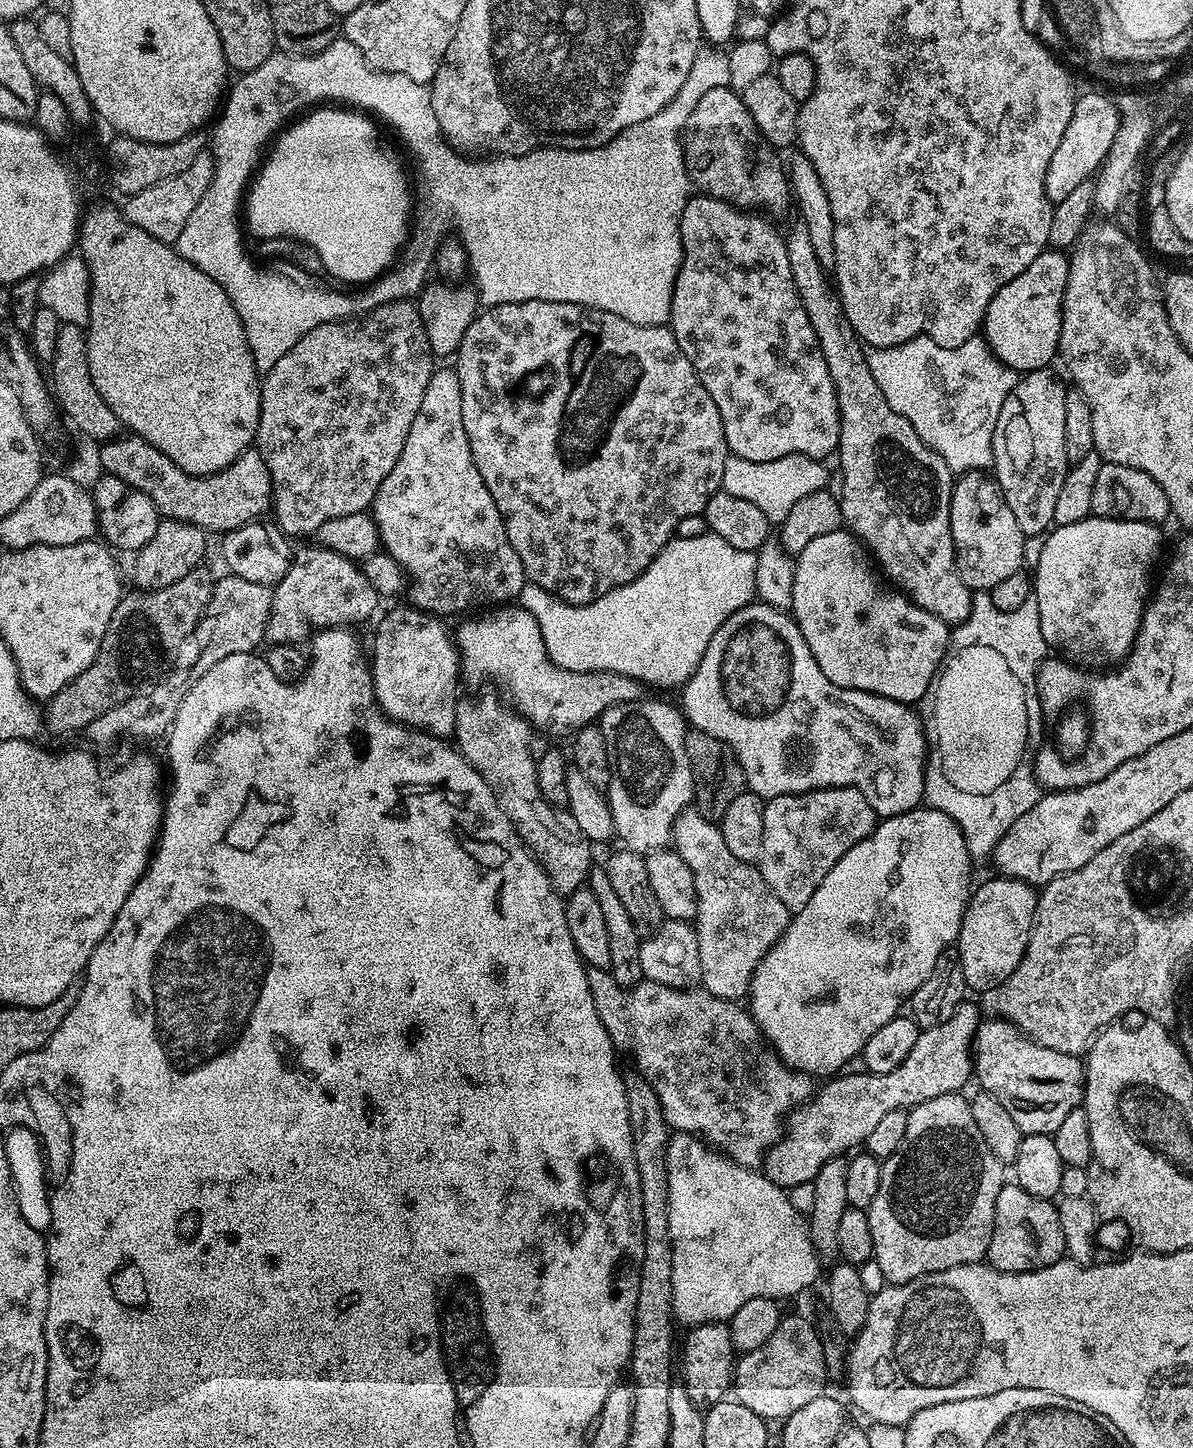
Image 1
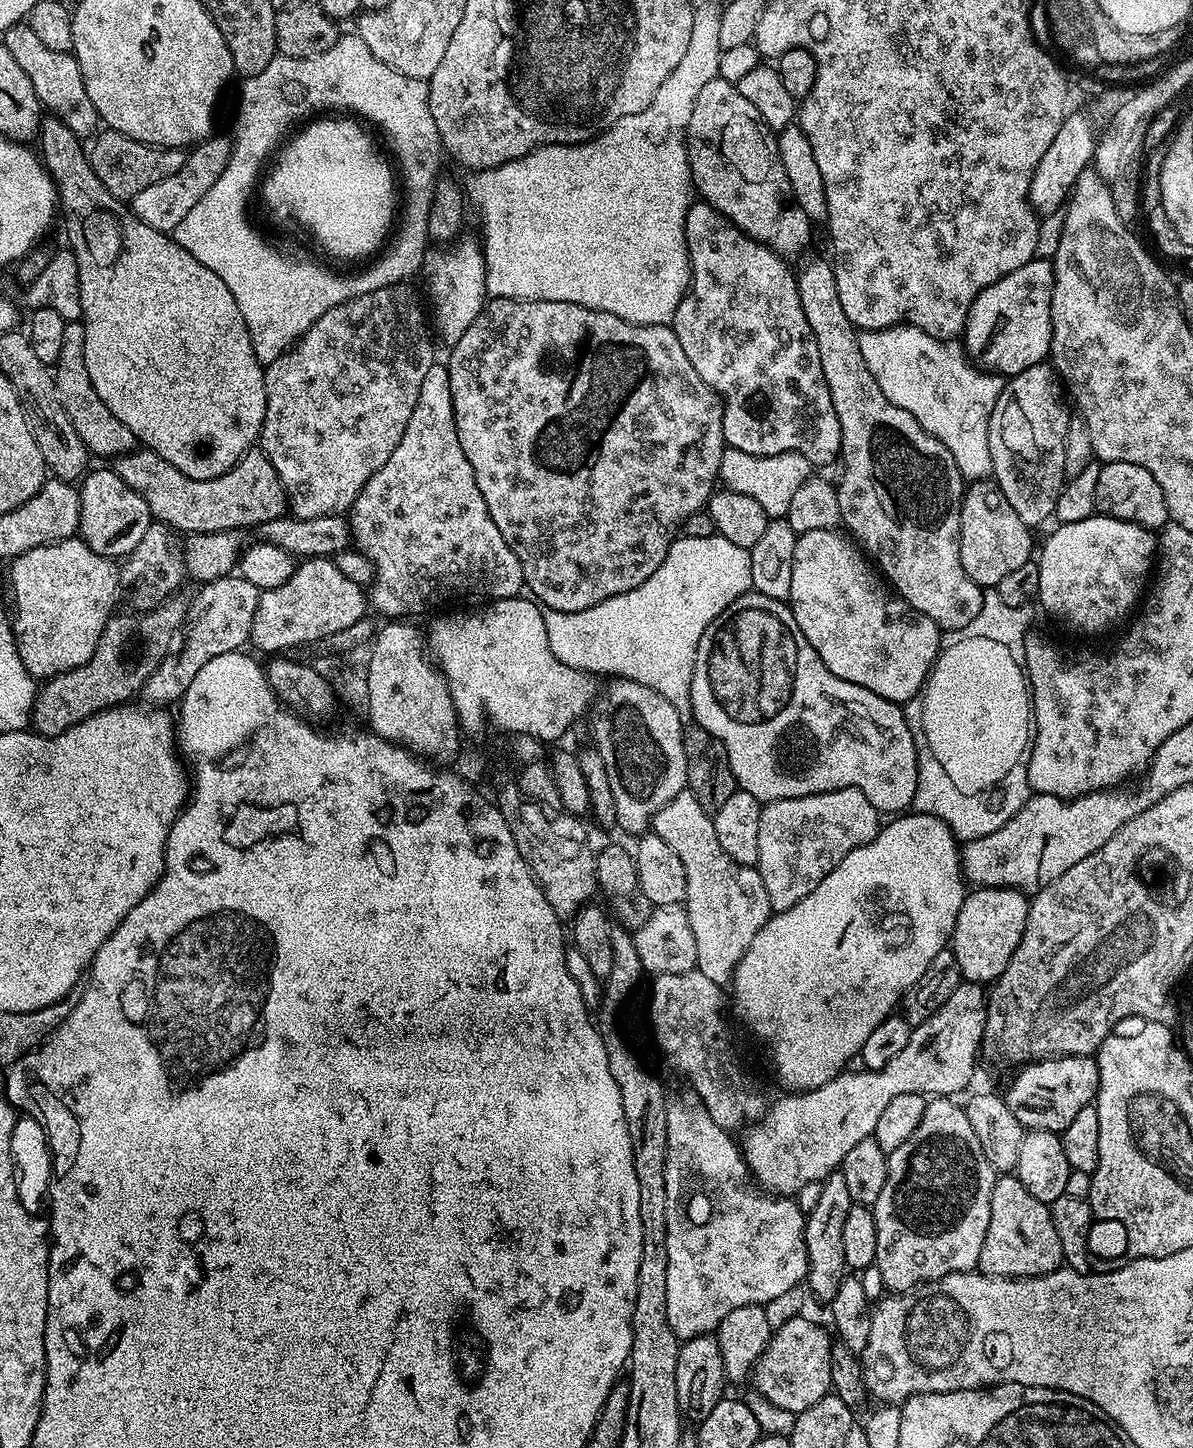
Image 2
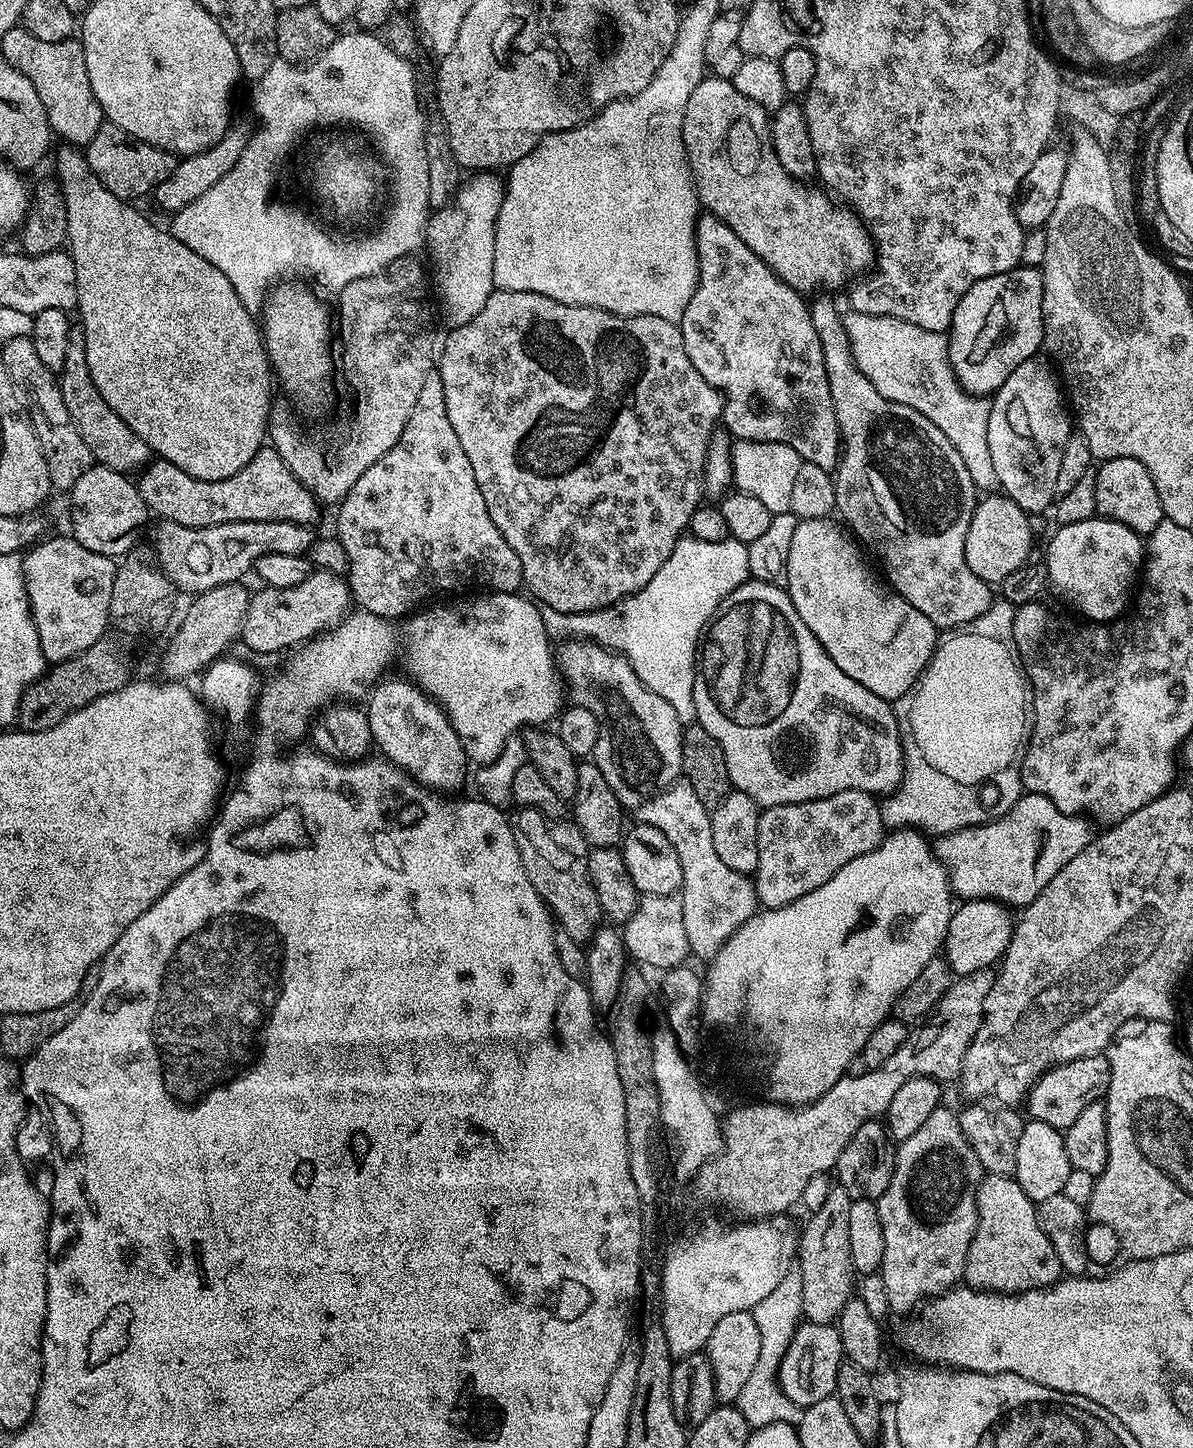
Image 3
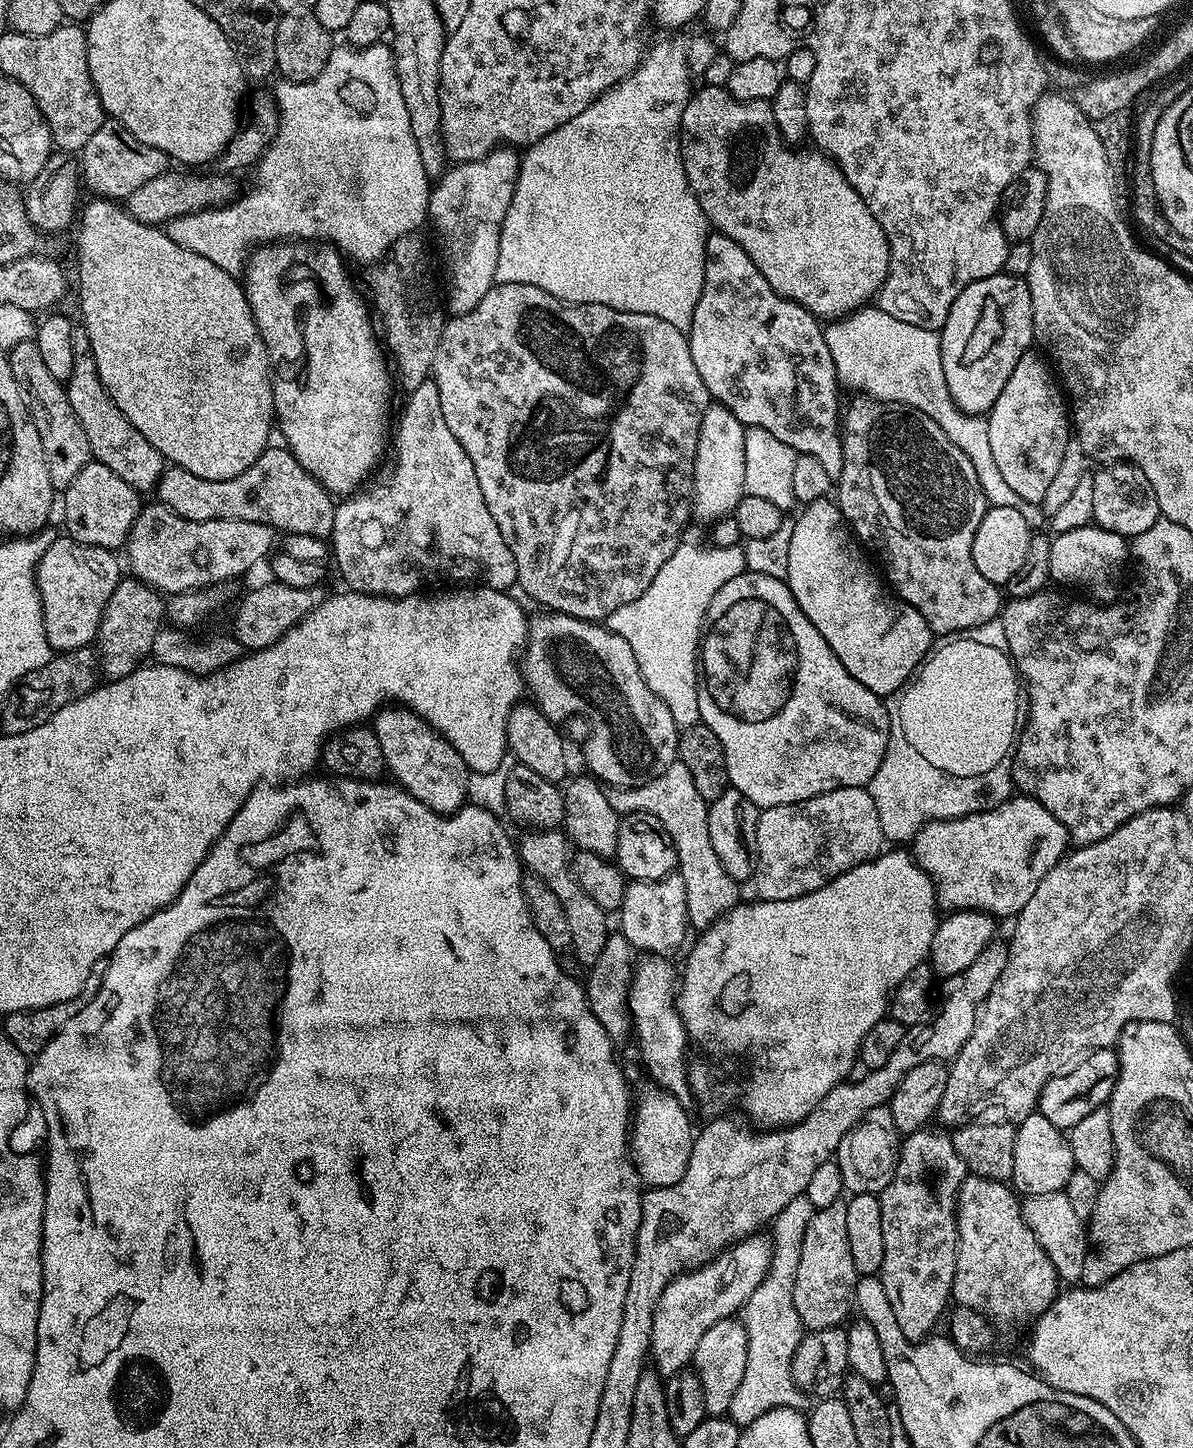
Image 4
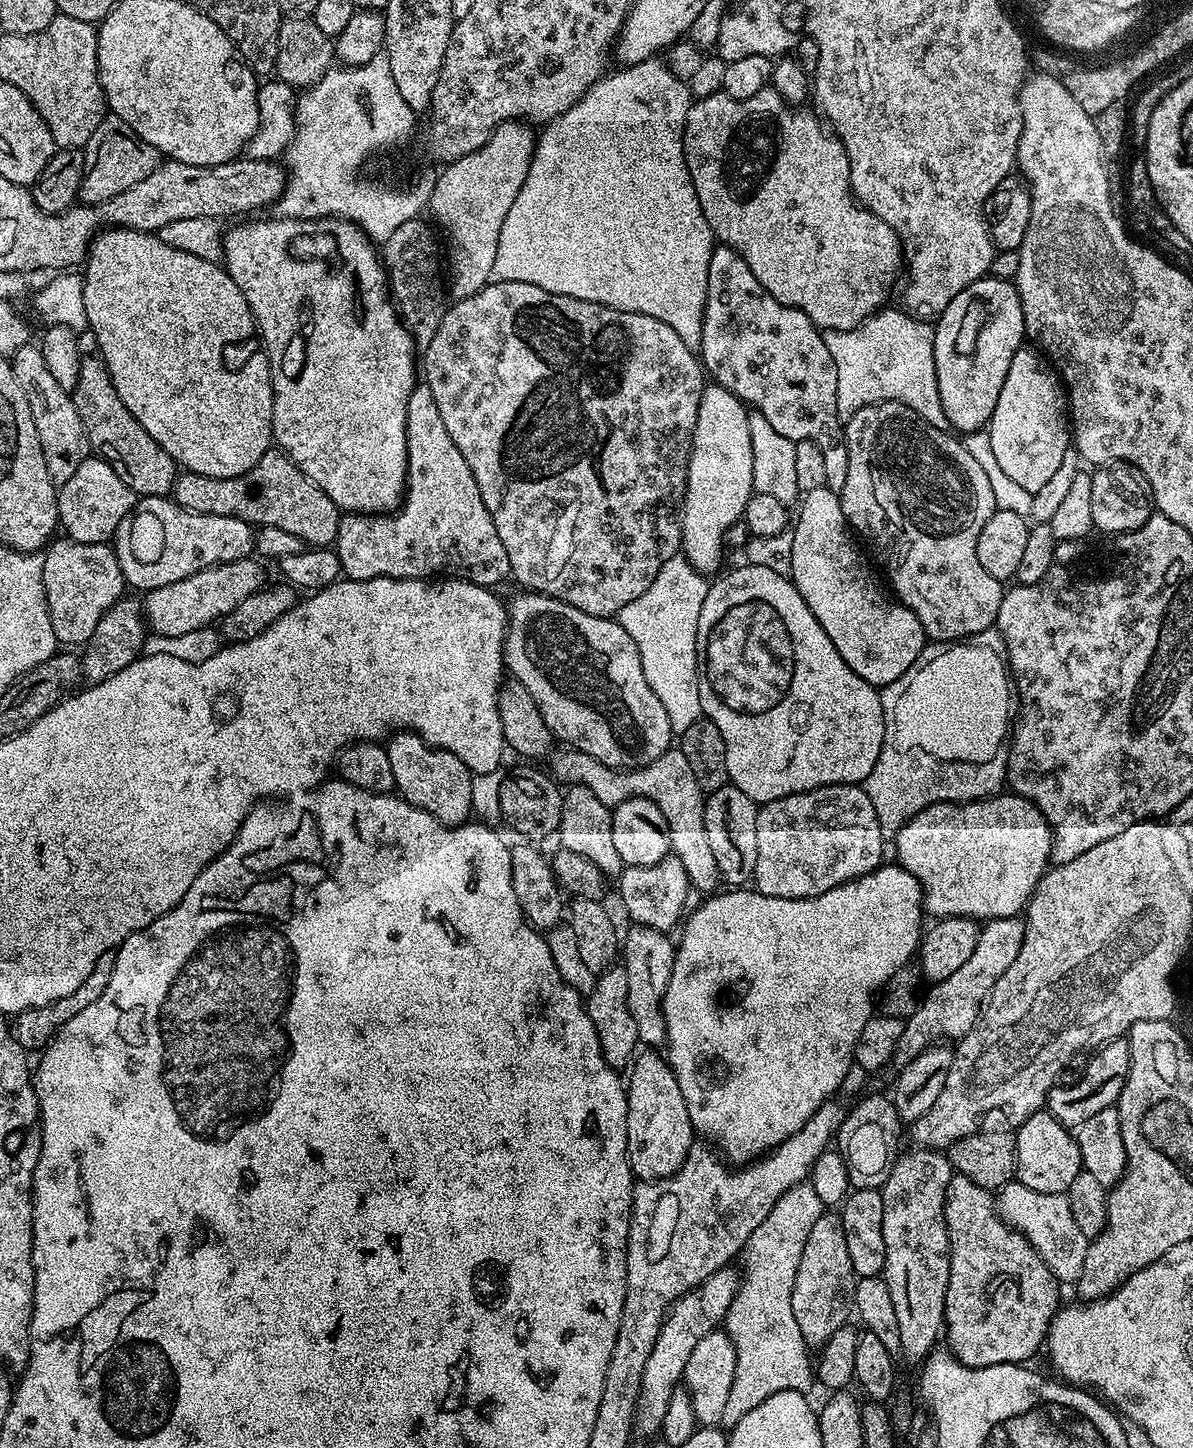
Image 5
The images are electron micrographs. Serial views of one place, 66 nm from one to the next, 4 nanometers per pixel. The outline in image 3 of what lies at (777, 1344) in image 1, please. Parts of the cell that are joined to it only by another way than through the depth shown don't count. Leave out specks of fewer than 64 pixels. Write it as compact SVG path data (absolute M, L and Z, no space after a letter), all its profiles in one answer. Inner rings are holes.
M802 1322L794 1330L794 1336L790 1338L790 1346L786 1346L786 1354L782 1358L780 1369L776 1371L776 1379L780 1381L782 1394L786 1394L790 1402L794 1402L803 1410L835 1393L838 1370L844 1362L842 1338L835 1323Z

